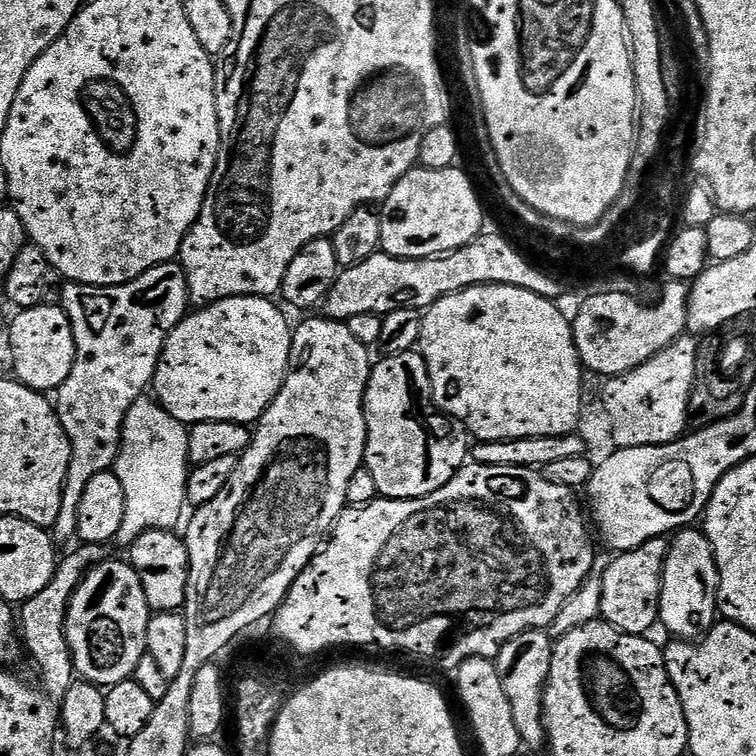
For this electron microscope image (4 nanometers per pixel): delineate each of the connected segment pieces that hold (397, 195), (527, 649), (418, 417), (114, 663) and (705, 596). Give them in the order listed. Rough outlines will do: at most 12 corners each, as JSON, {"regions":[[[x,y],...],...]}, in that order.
{"regions":[[[419,166],[379,209],[381,249],[427,260],[481,235],[460,166]],[[523,632],[494,657],[521,745],[541,748],[553,637]],[[419,351],[373,363],[363,467],[417,500],[469,463]],[[123,559],[84,575],[64,623],[75,675],[104,690],[148,651],[146,590]],[[699,527],[671,537],[659,623],[699,641],[717,623],[720,575]]]}

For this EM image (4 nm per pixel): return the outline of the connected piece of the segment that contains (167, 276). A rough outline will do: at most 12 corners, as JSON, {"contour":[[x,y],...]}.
{"contour":[[159,264],[71,282],[76,357],[54,393],[72,447],[57,541],[86,482],[115,465],[126,414],[190,311]]}

